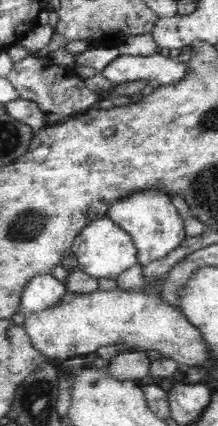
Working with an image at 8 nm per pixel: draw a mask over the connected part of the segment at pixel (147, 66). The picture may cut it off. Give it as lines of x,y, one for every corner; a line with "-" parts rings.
154,53
150,56
120,55
101,72
115,85
128,81
147,82
146,90
153,87
178,84
188,76
188,63
178,58

